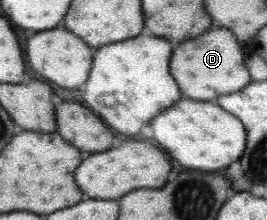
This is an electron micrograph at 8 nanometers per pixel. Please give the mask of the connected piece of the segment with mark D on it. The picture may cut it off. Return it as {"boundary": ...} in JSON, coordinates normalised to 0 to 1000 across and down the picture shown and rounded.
{"boundary":[[[790,132],[753,150],[738,168],[738,195],[723,168],[648,223],[633,268],[633,332],[693,441],[730,459],[805,459],[813,432],[895,414],[933,377],[933,332],[910,277],[910,214],[880,186],[873,150],[858,132]]]}

